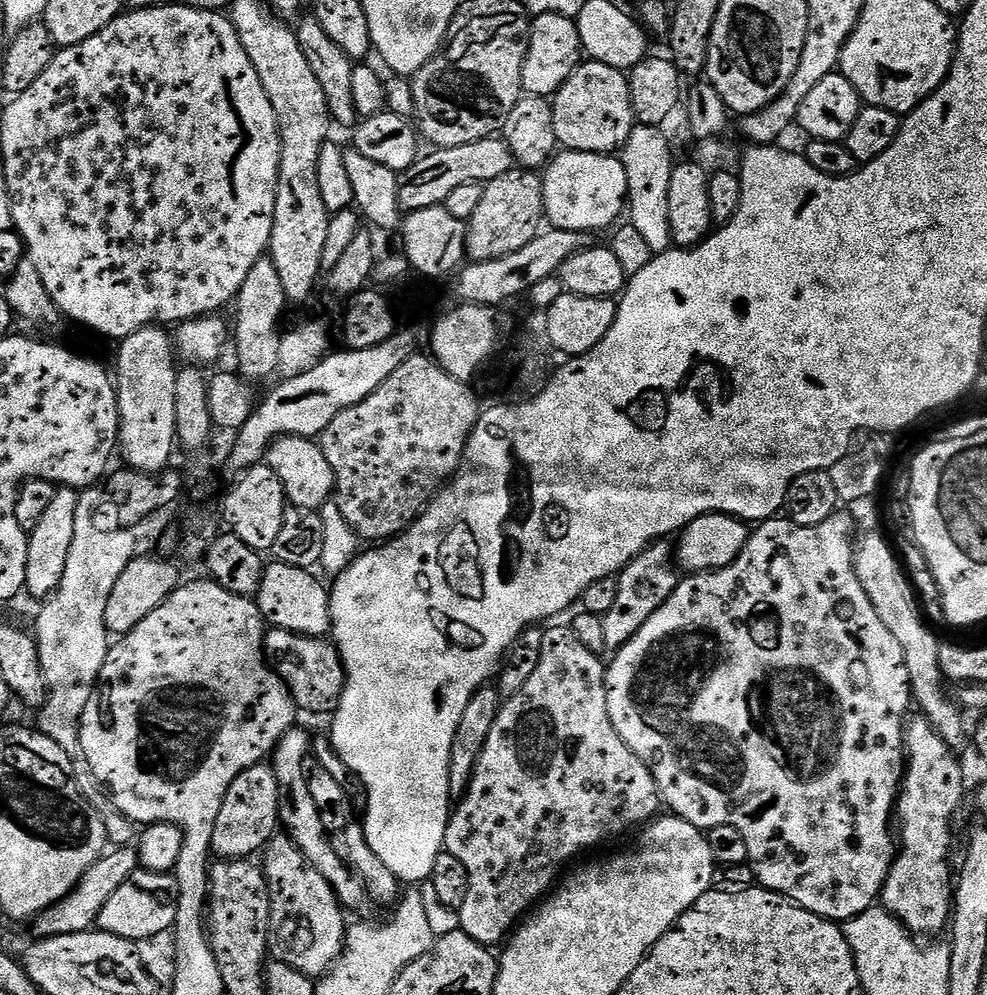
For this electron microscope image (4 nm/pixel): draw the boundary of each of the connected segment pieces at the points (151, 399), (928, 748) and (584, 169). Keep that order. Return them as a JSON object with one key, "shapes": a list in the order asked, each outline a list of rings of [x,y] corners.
{"shapes":[[[[152,325],[135,331],[119,343],[118,364],[114,368],[116,397],[119,400],[120,456],[133,471],[157,475],[165,471],[178,441],[175,417],[175,387],[177,386],[178,358],[175,343],[163,327]]],[[[923,718],[909,719],[906,724],[904,734],[904,747],[906,749],[906,771],[904,774],[904,782],[900,789],[900,799],[896,801],[895,819],[898,821],[898,844],[899,848],[896,853],[895,860],[892,861],[892,868],[888,871],[888,877],[884,883],[884,889],[880,892],[879,903],[890,913],[896,917],[913,936],[923,938],[923,936],[932,936],[928,938],[936,938],[940,931],[947,929],[950,924],[952,915],[952,894],[954,891],[954,864],[948,859],[952,856],[952,819],[956,816],[956,811],[960,808],[960,803],[964,800],[964,772],[960,769],[960,760],[957,753],[941,736],[933,730],[930,722]]],[[[570,151],[555,153],[545,167],[543,186],[545,217],[552,228],[571,232],[598,232],[623,215],[628,183],[625,166],[612,154]]]]}

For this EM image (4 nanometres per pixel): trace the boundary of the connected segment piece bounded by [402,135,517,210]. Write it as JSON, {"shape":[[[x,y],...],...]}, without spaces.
{"shape":[[[499,135],[488,136],[478,142],[466,142],[466,146],[437,148],[429,153],[424,160],[424,189],[421,190],[420,196],[416,196],[416,188],[412,184],[405,183],[402,188],[403,199],[405,201],[413,199],[410,202],[411,210],[441,206],[446,198],[450,198],[450,193],[457,186],[485,185],[494,178],[502,178],[512,168],[517,167],[510,146]]]}

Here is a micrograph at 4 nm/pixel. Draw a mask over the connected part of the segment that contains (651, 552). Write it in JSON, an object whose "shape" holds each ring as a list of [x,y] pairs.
{"shape":[[[663,539],[649,544],[619,572],[616,580],[618,594],[614,594],[614,606],[610,606],[610,610],[604,612],[602,622],[609,653],[614,654],[619,648],[626,646],[626,642],[630,642],[630,638],[634,638],[634,634],[638,634],[638,630],[646,626],[654,610],[661,608],[666,598],[674,594],[678,575],[676,576],[677,569],[672,565],[674,548],[671,543],[669,545],[668,543],[667,539]]]}

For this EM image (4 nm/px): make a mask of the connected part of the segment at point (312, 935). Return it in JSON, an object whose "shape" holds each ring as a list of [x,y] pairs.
{"shape":[[[277,834],[262,849],[264,877],[268,879],[268,955],[275,963],[294,966],[313,978],[325,976],[344,949],[345,909],[330,882],[304,863],[302,850],[286,834]]]}

